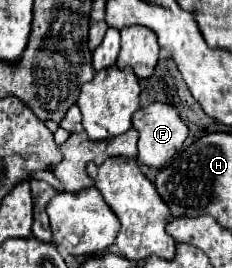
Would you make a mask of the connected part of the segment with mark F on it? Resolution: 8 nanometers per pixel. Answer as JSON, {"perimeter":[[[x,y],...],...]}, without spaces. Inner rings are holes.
{"perimeter":[[[152,103],[146,109],[138,109],[132,117],[132,127],[140,131],[140,139],[138,139],[138,161],[160,169],[164,167],[184,145],[186,137],[188,137],[188,125],[180,119],[176,107],[166,105],[166,103]]]}

